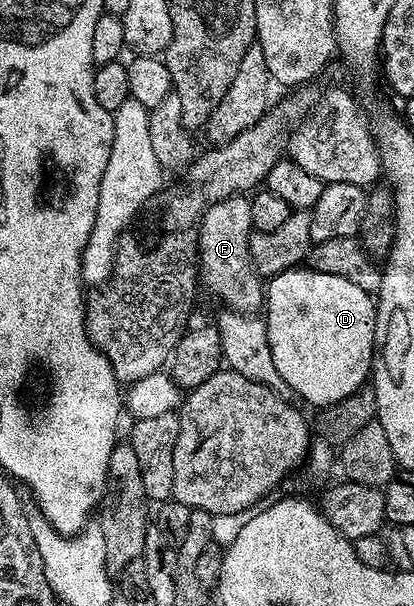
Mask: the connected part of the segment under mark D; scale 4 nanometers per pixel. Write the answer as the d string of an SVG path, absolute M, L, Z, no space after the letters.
M306 267L286 269L270 278L265 285L267 338L269 351L273 351L273 367L277 367L277 375L281 375L284 386L314 407L329 407L345 399L345 395L353 395L364 388L373 373L376 304L376 298L361 291L357 283Z

